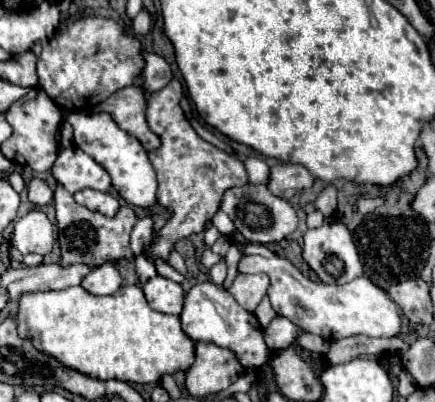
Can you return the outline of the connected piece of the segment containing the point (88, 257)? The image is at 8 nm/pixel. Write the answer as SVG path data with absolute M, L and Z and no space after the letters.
M58 185L56 197L54 197L54 209L56 209L56 221L58 221L58 231L60 231L60 247L62 247L62 265L70 263L86 263L90 267L104 265L106 261L118 261L122 257L130 257L130 231L134 223L138 221L134 209L130 205L122 205L118 213L110 219L104 217L102 213L90 211L74 201L74 197Z

